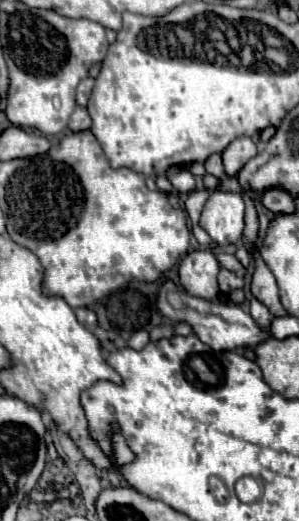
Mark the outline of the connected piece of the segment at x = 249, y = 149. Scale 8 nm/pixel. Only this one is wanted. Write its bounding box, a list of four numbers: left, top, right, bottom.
[223,135,257,177]

